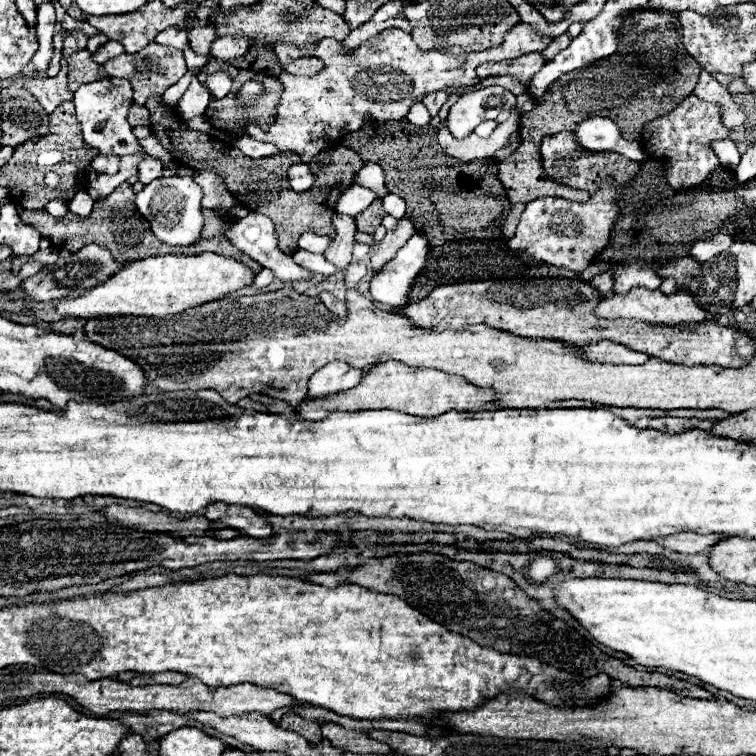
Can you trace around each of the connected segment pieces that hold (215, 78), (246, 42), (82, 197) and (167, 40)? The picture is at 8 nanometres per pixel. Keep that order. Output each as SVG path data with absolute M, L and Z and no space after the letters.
M218 71L210 75L210 91L212 93L228 93L232 87L232 75L228 71Z
M226 35L226 37L220 37L212 43L210 53L216 59L230 61L230 59L242 57L248 51L248 47L250 47L250 39L246 35Z
M78 191L74 195L74 199L68 203L68 209L80 217L88 217L90 211L92 211L92 205L94 205L94 199L86 193L86 191Z
M168 27L166 31L158 33L154 41L160 43L160 45L168 45L168 47L174 47L174 49L176 49L176 47L184 47L184 45L188 45L188 33L186 33L186 29Z

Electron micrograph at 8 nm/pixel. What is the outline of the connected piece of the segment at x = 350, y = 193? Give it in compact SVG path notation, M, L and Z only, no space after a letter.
M354 183L354 185L348 187L348 191L344 191L344 195L338 199L336 211L354 217L356 213L364 211L374 199L376 199L376 195L374 195L372 191L368 191L366 187L360 187L360 185Z

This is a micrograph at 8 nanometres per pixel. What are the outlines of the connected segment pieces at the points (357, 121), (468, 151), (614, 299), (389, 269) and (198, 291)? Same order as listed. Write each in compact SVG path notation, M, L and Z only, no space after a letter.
M528 23L514 25L500 47L490 47L482 53L472 55L444 55L440 51L420 51L412 37L402 29L384 29L376 37L364 41L352 53L346 53L342 41L322 39L316 45L316 57L324 61L320 73L312 77L294 77L286 71L280 73L280 83L284 87L282 97L276 105L274 123L268 131L262 131L256 123L248 123L246 133L256 141L272 143L278 151L290 151L310 163L324 149L336 147L338 139L346 133L358 131L368 119L378 119L380 123L398 121L408 115L410 107L424 99L424 95L440 89L452 93L462 91L478 83L476 67L488 61L514 59L532 51L544 51L552 37L540 35Z
M512 111L510 117L502 125L498 125L488 139L482 139L482 137L472 133L468 139L458 141L452 137L448 129L440 129L437 133L437 139L444 153L460 159L460 161L468 162L474 161L474 159L494 157L494 153L506 143L510 133L518 131L518 123L516 123L518 117L520 115L516 111Z
M634 287L628 293L612 293L610 297L600 299L598 307L594 309L598 317L606 319L638 319L654 325L684 325L684 323L702 323L706 321L706 311L696 305L688 291L676 291L672 295L664 295L660 289L650 291L644 287Z
M414 233L412 239L396 251L396 255L384 263L380 271L372 275L370 281L370 295L374 301L396 309L408 303L408 293L412 281L426 265L426 251L424 251L424 235Z
M216 253L198 255L164 255L146 257L140 261L126 263L122 271L112 275L106 283L92 287L78 299L62 301L56 311L66 317L116 317L116 315L142 315L142 317L166 317L186 309L218 301L228 293L252 285L254 273L244 263L222 257Z

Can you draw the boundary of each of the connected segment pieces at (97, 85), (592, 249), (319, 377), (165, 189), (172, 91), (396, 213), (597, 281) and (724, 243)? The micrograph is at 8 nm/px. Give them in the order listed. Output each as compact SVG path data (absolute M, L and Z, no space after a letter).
M106 77L100 81L92 81L88 85L82 85L74 93L74 103L76 103L76 117L82 125L84 143L88 143L90 147L98 149L104 155L116 155L116 157L132 155L142 149L138 145L138 139L132 133L130 123L126 121L128 109L134 103L132 101L132 85L126 79Z
M604 183L604 187L600 187L600 191L586 203L572 203L552 197L534 199L526 203L516 235L508 241L508 247L512 247L512 251L526 251L540 263L582 273L592 263L592 259L608 245L610 229L618 215L616 197L620 191L622 189L612 187L612 183Z
M332 361L324 365L308 381L308 397L324 397L330 393L340 393L356 387L364 371L356 369L344 361Z
M192 175L160 177L136 195L136 207L150 221L152 233L160 241L168 245L190 245L200 237L204 225L200 199L202 199L202 189Z
M186 73L176 85L172 85L162 97L160 97L160 105L164 105L164 107L176 107L178 105L178 101L180 101L180 97L184 95L184 91L188 89L188 85L190 85L190 79L192 79L192 73Z
M389 193L384 197L384 209L387 214L396 217L396 219L402 219L406 213L406 203L402 197Z
M606 271L606 273L600 273L600 275L592 277L590 285L592 285L600 295L608 295L608 293L612 293L612 273Z
M714 235L712 239L706 239L706 241L696 241L690 249L690 257L698 263L704 263L708 261L710 257L714 255L720 255L722 251L726 251L730 245L734 243L734 239L730 235Z

